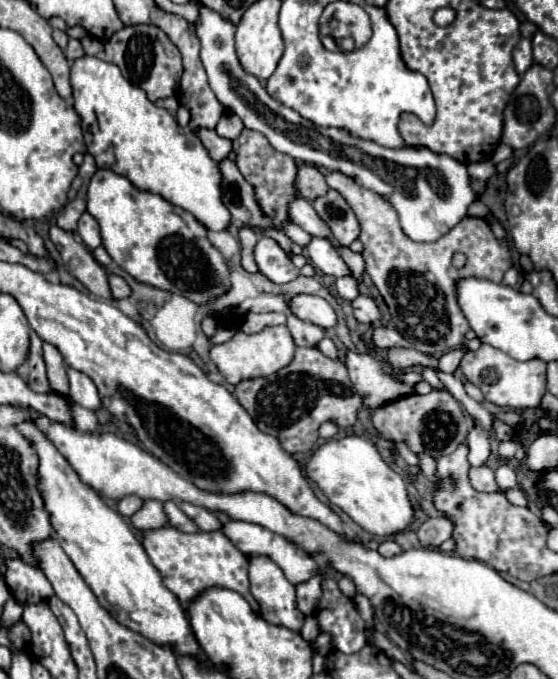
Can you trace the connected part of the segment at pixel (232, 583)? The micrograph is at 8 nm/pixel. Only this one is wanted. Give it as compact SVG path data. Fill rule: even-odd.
M166 525L154 531L144 533L144 551L148 553L152 565L162 573L162 583L182 601L182 605L188 605L198 595L202 595L206 589L212 587L224 587L240 593L252 607L254 613L260 611L260 605L252 597L248 589L248 557L240 553L222 531L214 533L182 533L174 527Z

